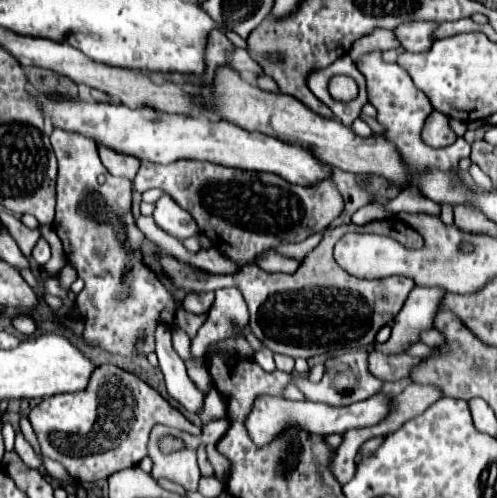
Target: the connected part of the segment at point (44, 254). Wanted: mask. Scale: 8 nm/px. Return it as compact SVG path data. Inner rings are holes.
M40 239L40 241L38 241L38 245L36 245L36 247L34 247L34 251L32 251L32 257L34 257L40 265L48 263L48 261L50 261L50 257L52 257L52 253L50 253L50 245L48 245L44 239Z

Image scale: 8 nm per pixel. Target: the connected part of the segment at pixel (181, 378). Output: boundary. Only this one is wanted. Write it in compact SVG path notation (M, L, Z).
M158 325L158 329L154 331L154 351L158 355L160 371L164 373L166 379L168 395L176 399L184 409L196 413L202 407L204 395L194 387L194 383L186 375L184 361L172 349L170 329L166 325Z

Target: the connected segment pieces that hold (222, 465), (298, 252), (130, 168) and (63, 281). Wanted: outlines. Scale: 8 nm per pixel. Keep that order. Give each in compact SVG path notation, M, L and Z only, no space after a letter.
M208 449L208 459L210 459L210 463L212 463L214 471L216 471L216 477L224 479L226 473L228 473L228 467L230 467L228 461L220 453L212 453L212 449Z
M316 233L316 235L310 235L308 239L304 239L302 243L286 243L286 245L280 245L280 247L276 247L274 251L278 251L278 253L284 253L286 257L290 257L290 259L296 259L296 261L304 261L306 259L306 255L320 243L320 239L322 239L322 233Z
M98 145L98 153L100 159L104 163L104 167L112 173L112 175L120 175L120 177L128 177L130 181L134 179L140 161L136 157L130 157L126 153L114 153L114 149L106 149L106 145Z
M66 263L57 275L60 287L62 287L64 291L68 291L68 289L70 289L70 285L76 281L76 277L78 277L78 275L76 275L76 269L74 269L70 263Z

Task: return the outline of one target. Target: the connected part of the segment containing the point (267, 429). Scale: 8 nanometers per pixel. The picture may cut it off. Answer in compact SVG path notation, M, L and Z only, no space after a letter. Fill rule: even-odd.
M376 393L370 399L364 399L360 403L352 403L348 407L330 407L324 403L312 403L312 401L288 401L288 399L278 399L278 397L258 397L252 413L246 421L248 433L254 439L256 445L266 445L270 443L278 431L290 427L290 425L302 425L302 429L310 431L310 433L344 433L346 429L358 429L358 427L370 427L376 425L380 421L384 421L386 415L390 415L392 411L392 401L394 395L386 395L386 393Z

